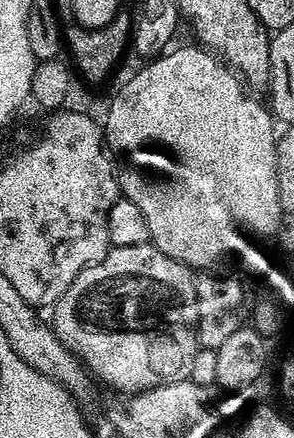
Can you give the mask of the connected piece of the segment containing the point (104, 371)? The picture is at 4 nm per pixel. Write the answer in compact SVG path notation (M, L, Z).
M150 242L141 246L112 248L111 251L105 254L105 258L101 258L101 262L88 264L87 267L83 268L81 274L77 274L77 278L73 278L69 290L65 290L67 296L71 296L71 316L57 316L51 312L49 323L54 328L55 335L58 336L60 342L71 351L72 355L79 358L83 367L98 383L100 380L101 383L108 384L109 387L123 392L122 394L144 392L145 390L156 388L162 384L168 384L174 380L190 377L193 358L199 353L200 349L199 340L195 337L197 314L199 313L197 310L197 290L195 289L196 279L196 273L192 269L173 258L169 258L169 254L165 254Z

